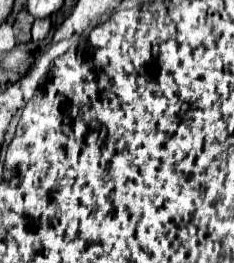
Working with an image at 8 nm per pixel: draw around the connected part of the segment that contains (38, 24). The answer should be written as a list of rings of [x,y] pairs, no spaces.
[[[42,18],[42,20],[36,20],[34,26],[32,26],[32,40],[38,42],[38,40],[44,40],[50,32],[50,18]]]

